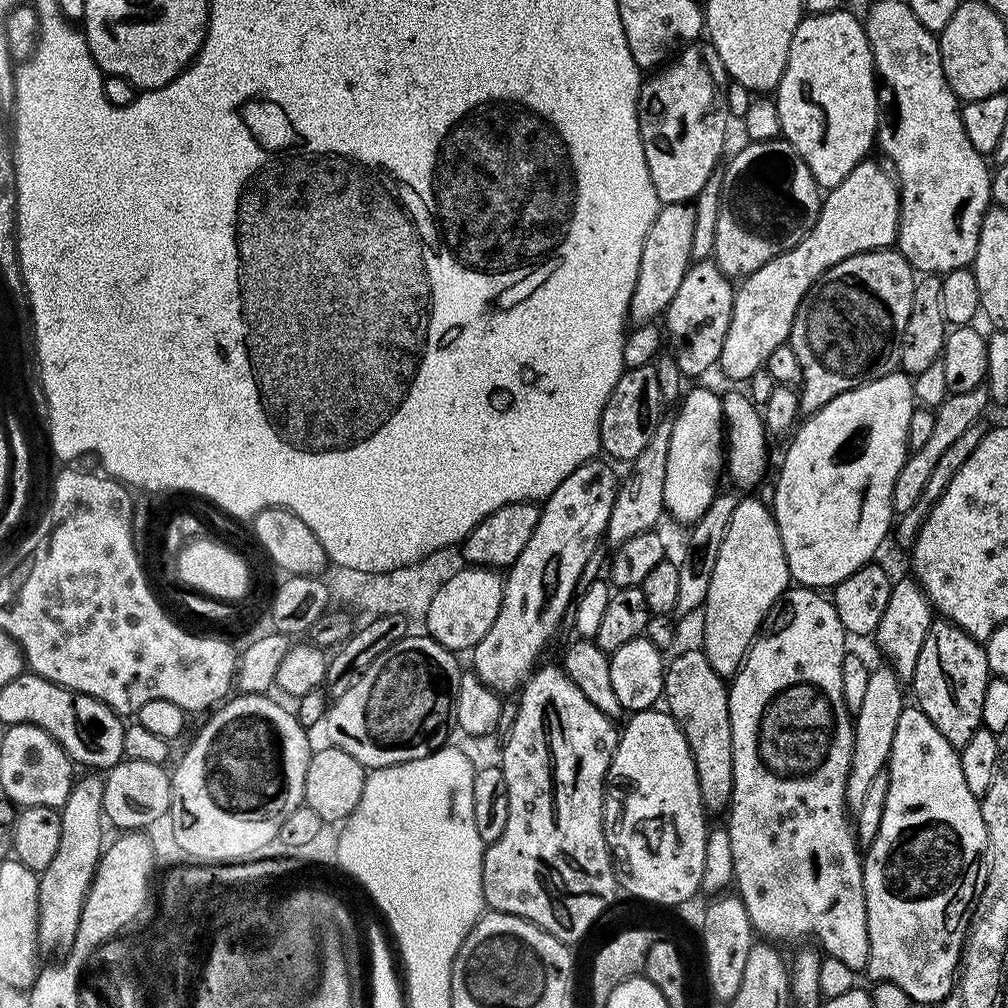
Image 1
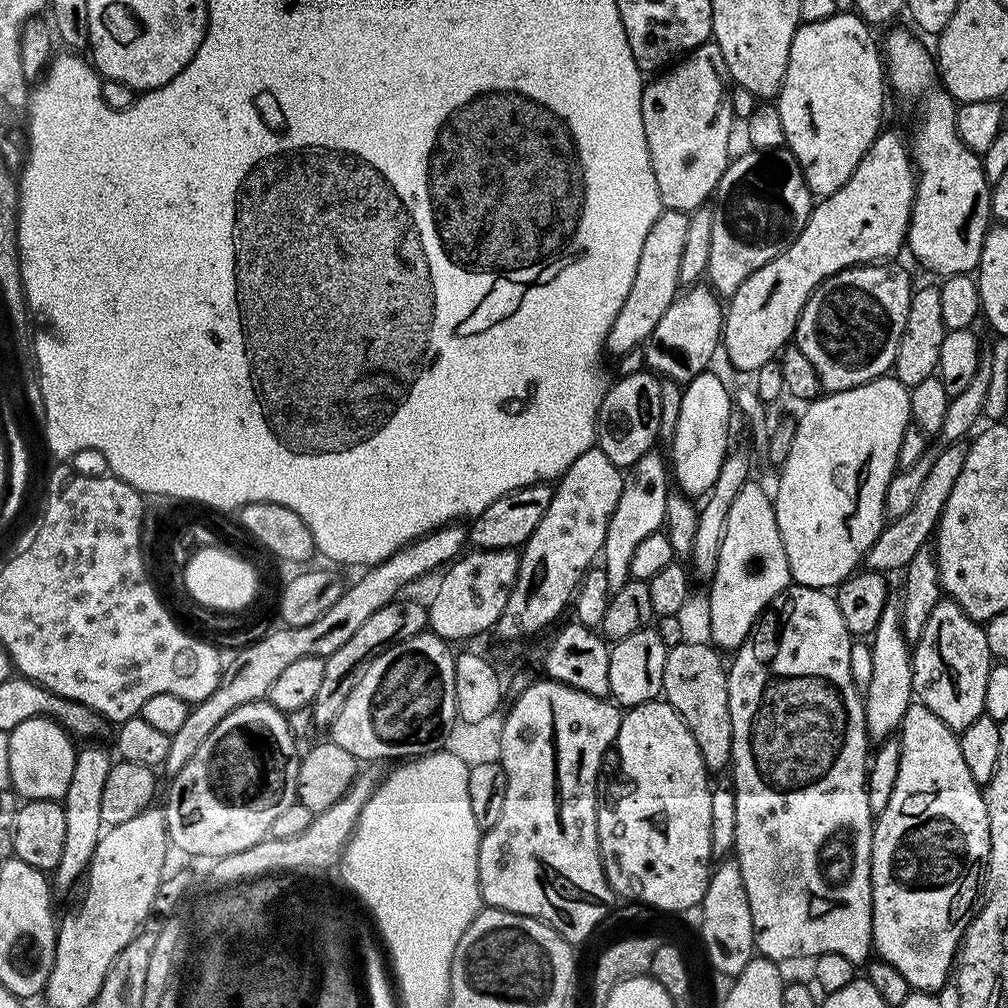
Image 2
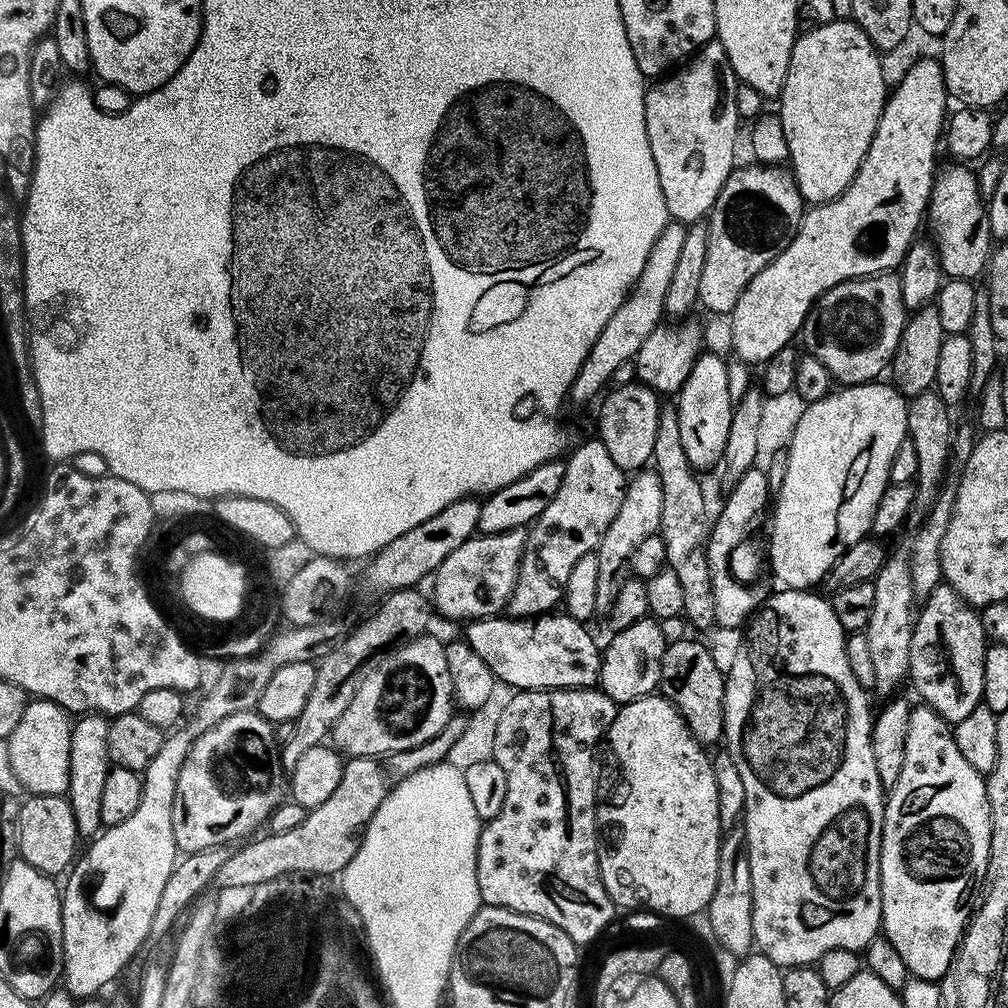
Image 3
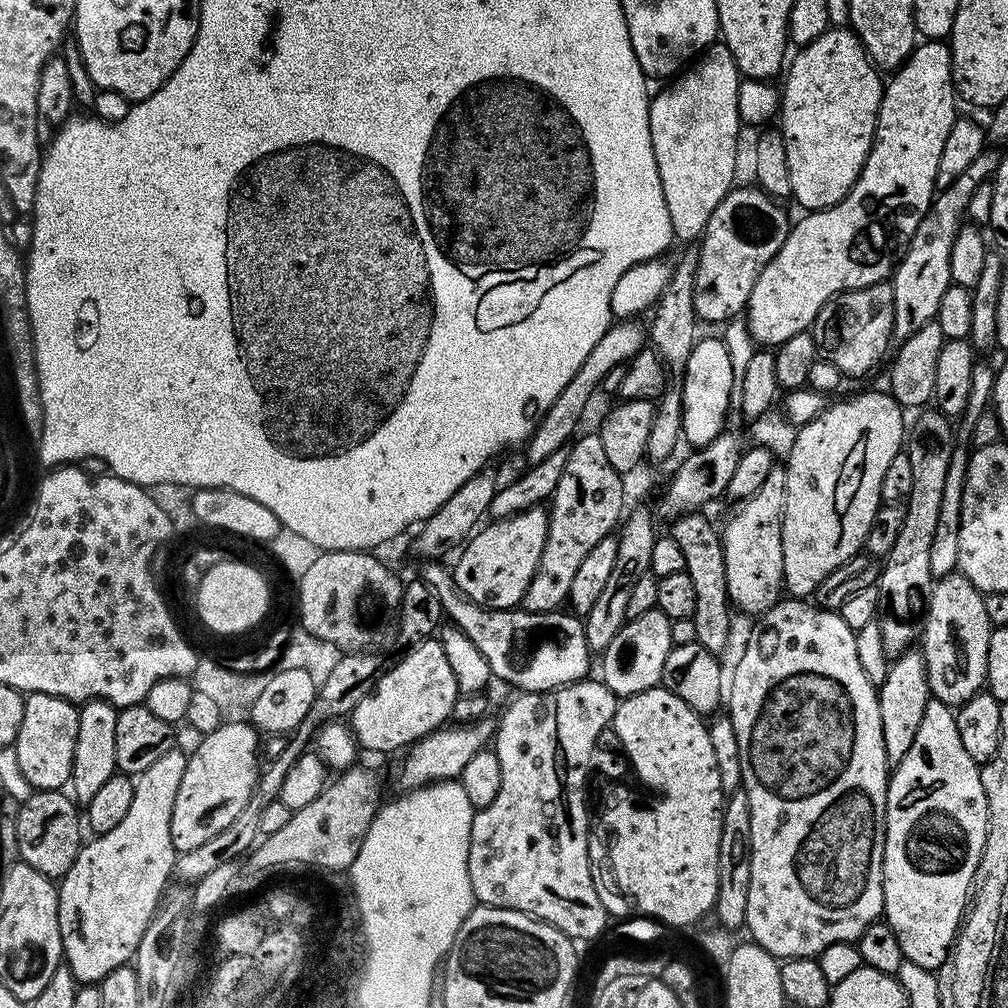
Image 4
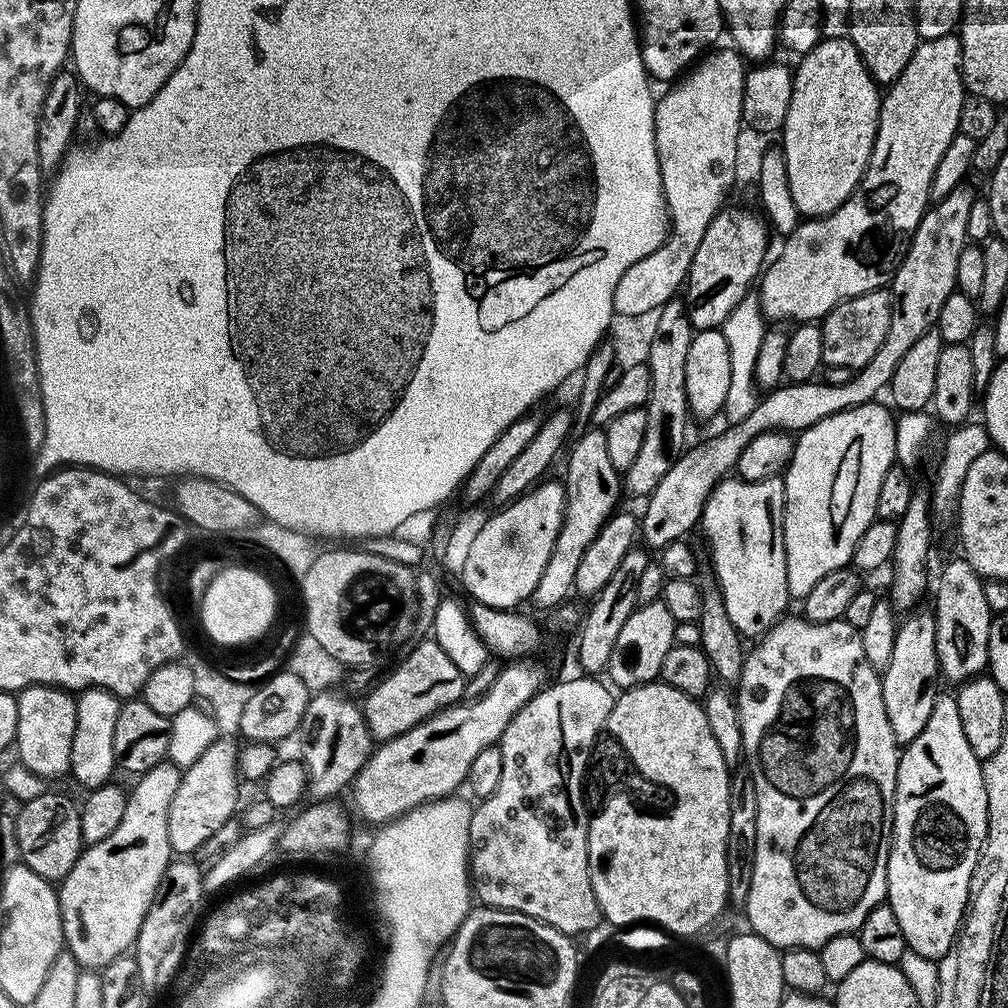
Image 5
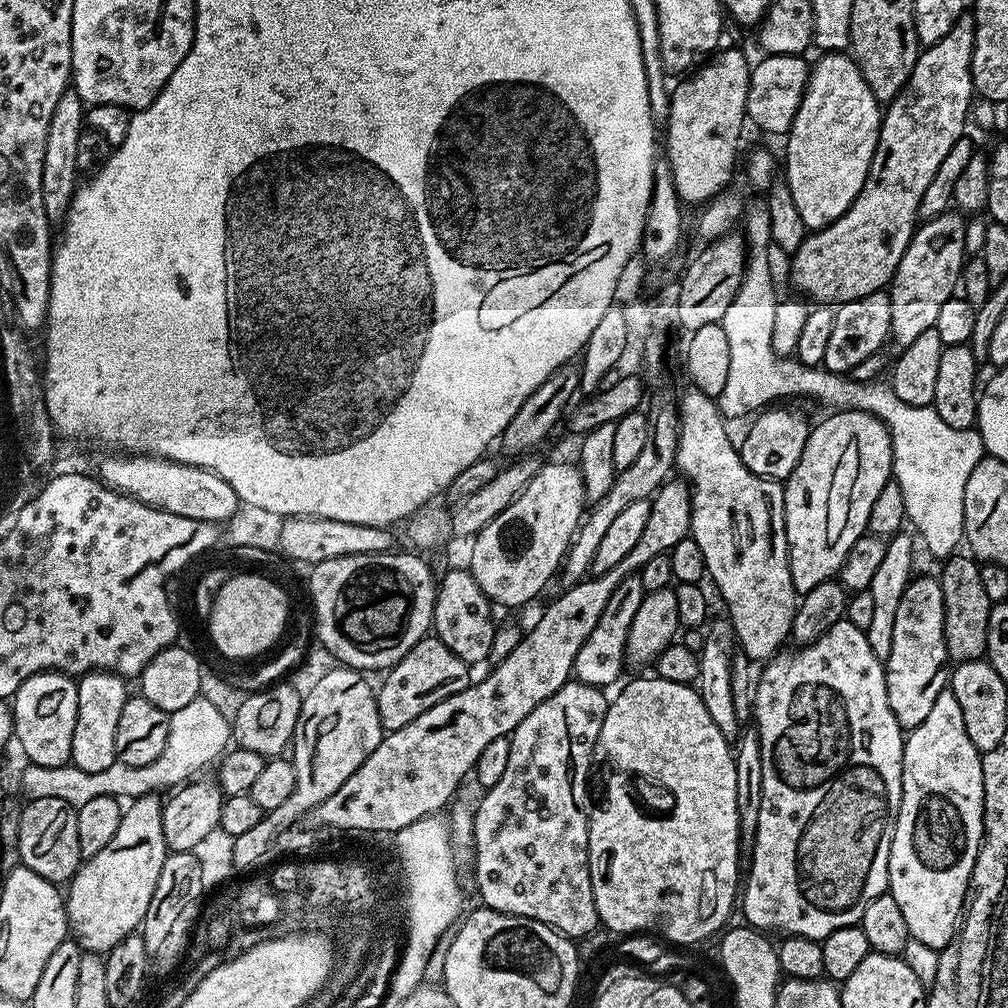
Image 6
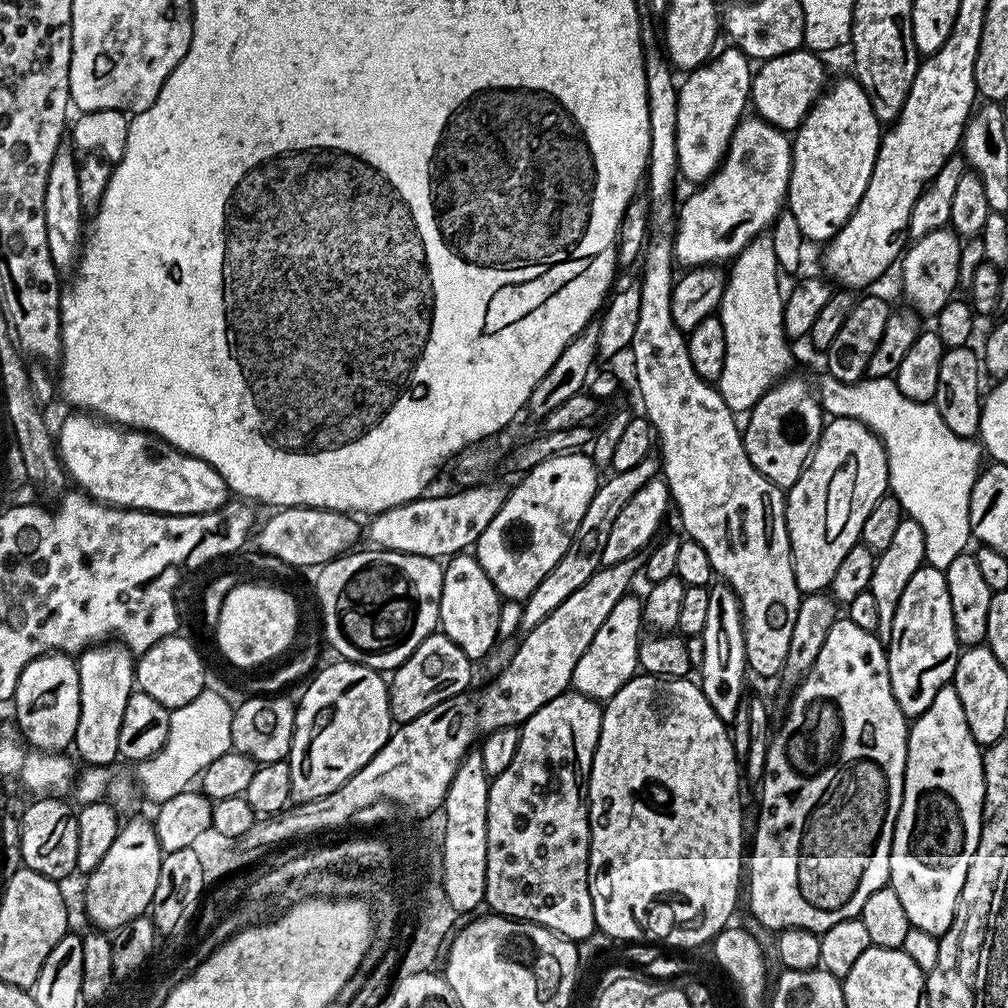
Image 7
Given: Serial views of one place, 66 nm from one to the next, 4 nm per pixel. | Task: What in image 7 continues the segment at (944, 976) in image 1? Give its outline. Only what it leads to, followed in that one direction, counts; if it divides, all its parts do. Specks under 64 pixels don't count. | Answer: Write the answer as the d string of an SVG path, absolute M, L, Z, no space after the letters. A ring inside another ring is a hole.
M949 686L934 694L934 702L911 721L908 729L908 757L904 771L902 806L894 826L890 850L888 884L898 894L909 925L937 938L957 923L962 886L970 870L974 850L984 825L984 758L981 745L966 726L966 714L956 689Z

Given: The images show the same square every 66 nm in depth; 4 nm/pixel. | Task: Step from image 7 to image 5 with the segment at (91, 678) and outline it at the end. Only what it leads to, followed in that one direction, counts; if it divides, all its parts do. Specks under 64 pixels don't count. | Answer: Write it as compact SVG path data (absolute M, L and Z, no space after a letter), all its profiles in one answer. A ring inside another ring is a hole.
M86 688L76 696L76 725L74 726L74 742L70 742L70 766L68 772L84 790L100 788L103 784L113 779L112 772L117 771L116 759L114 758L114 725L118 723L118 710L120 709L121 697L115 696L104 688Z

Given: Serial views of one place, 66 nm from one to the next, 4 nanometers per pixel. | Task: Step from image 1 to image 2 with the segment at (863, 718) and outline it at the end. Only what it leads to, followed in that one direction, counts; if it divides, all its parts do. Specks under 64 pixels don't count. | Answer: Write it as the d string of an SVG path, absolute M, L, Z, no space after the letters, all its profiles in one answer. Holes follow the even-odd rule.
M889 602L882 610L882 618L878 618L878 626L872 631L870 647L871 673L870 686L866 689L864 701L864 717L868 739L872 742L893 737L904 720L906 710L914 702L912 690L912 648L910 641L904 636L904 624L900 621L901 605Z

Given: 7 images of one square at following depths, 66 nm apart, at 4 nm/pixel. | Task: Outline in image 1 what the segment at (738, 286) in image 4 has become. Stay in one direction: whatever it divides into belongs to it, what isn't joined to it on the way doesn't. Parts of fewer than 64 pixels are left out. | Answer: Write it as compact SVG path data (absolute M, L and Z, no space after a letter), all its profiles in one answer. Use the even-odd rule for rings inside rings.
M777 138L775 140L757 140L755 142L745 143L745 148L733 158L728 164L728 169L722 172L720 182L720 213L718 214L718 234L714 238L714 263L716 263L721 272L729 278L743 278L754 270L758 270L766 262L770 262L775 256L781 256L786 250L793 248L800 241L801 233L805 229L812 228L814 222L820 217L820 206L822 203L822 189L817 184L816 179L810 174L810 170L806 166L806 162L802 162L802 158L796 153L787 140ZM768 200L776 207L776 216L780 219L780 229L777 232L768 232Z

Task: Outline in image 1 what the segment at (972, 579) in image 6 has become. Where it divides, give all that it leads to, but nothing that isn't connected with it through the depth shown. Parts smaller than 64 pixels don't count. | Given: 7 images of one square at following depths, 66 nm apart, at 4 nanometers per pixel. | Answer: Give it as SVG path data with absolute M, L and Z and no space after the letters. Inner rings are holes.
M943 618L933 619L930 630L926 634L926 642L922 642L922 650L918 650L918 662L914 666L914 674L910 681L910 692L916 695L915 703L938 726L942 738L950 742L957 750L964 748L970 738L982 727L982 698L986 694L986 686L990 679L984 644L966 634L957 624Z

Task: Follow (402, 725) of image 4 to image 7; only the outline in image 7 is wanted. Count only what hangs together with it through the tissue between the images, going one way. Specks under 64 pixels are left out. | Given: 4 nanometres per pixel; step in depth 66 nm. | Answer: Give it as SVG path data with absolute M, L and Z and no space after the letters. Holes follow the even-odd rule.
M437 630L432 635L427 636L416 647L414 654L410 654L410 658L406 658L406 662L402 662L402 666L398 666L391 673L388 701L390 702L393 721L405 724L418 718L418 714L426 714L426 710L430 710L450 698L465 695L469 691L468 683L472 680L472 668L474 668L473 661L468 660L466 654L462 654L462 650L458 650L458 646L454 646L454 642L450 642L450 638L445 636L443 632Z

